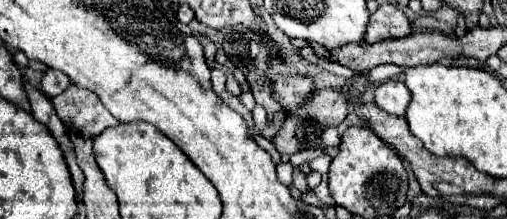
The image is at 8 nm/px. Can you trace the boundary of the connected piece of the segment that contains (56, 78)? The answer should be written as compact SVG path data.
M48 68L48 70L44 72L44 76L42 76L42 82L40 82L42 92L44 92L46 96L50 96L50 98L54 98L54 96L58 96L62 90L66 90L68 84L70 84L70 78L68 78L64 72L54 70L54 68Z

